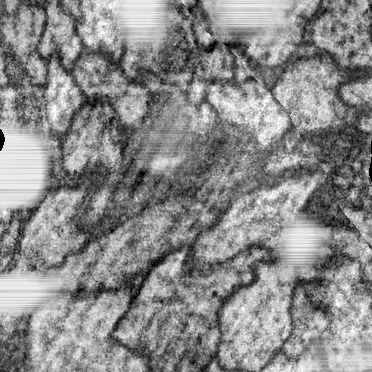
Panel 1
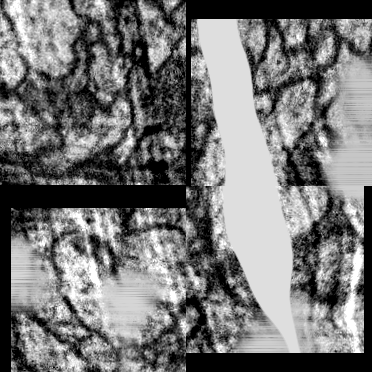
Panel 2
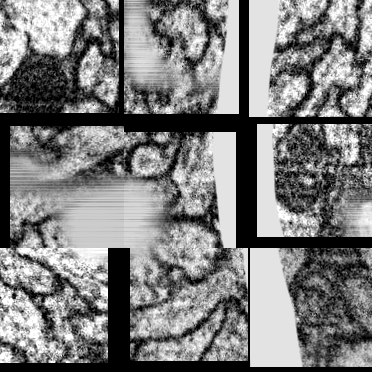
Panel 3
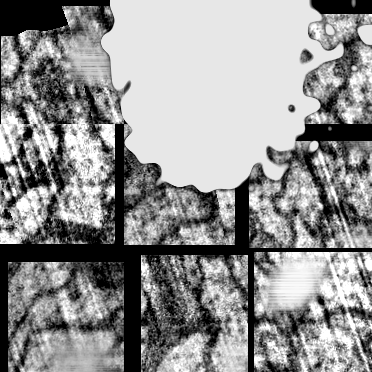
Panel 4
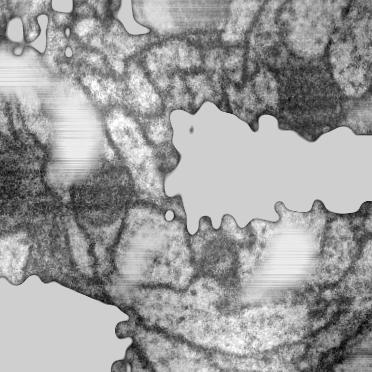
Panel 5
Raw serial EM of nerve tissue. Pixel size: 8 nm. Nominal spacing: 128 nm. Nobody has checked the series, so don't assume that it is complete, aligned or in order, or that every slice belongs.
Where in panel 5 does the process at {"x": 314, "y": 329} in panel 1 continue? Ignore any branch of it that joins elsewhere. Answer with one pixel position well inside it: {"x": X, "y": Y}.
{"x": 342, "y": 248}

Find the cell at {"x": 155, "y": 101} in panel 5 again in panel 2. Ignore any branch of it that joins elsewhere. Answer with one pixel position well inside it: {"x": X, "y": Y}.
{"x": 275, "y": 70}

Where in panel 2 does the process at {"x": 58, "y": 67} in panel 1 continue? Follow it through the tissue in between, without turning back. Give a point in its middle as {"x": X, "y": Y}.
{"x": 336, "y": 116}

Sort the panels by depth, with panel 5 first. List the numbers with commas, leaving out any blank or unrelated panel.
5, 3, 2, 4, 1

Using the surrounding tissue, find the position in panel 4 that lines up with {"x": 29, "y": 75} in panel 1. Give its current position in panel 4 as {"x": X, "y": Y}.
{"x": 271, "y": 219}

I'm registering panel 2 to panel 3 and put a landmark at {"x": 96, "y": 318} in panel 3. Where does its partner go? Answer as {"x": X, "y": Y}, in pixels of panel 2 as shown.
{"x": 115, "y": 351}

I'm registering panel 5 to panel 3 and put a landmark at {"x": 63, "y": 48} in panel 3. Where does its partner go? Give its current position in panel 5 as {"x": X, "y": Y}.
{"x": 289, "y": 58}

